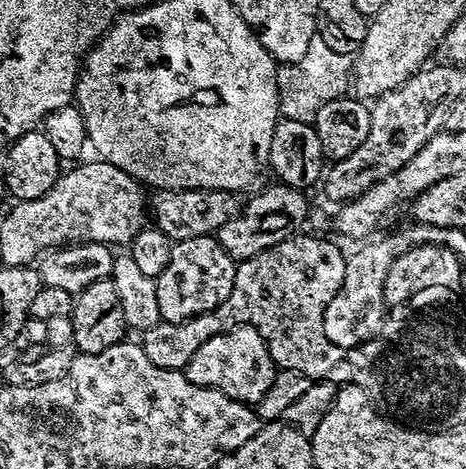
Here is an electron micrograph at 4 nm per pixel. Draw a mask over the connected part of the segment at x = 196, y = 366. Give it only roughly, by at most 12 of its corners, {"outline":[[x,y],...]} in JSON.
{"outline":[[258,329],[210,337],[183,372],[255,405],[278,368]]}

